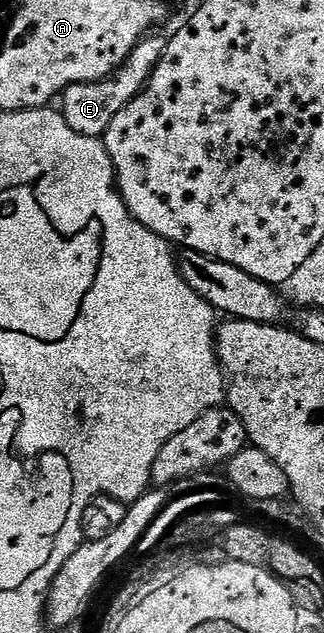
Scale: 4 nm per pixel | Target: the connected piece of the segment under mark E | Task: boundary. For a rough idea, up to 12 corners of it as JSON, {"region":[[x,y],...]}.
{"region":[[151,34],[105,80],[60,97],[76,134],[105,137],[146,89],[167,37]]}

